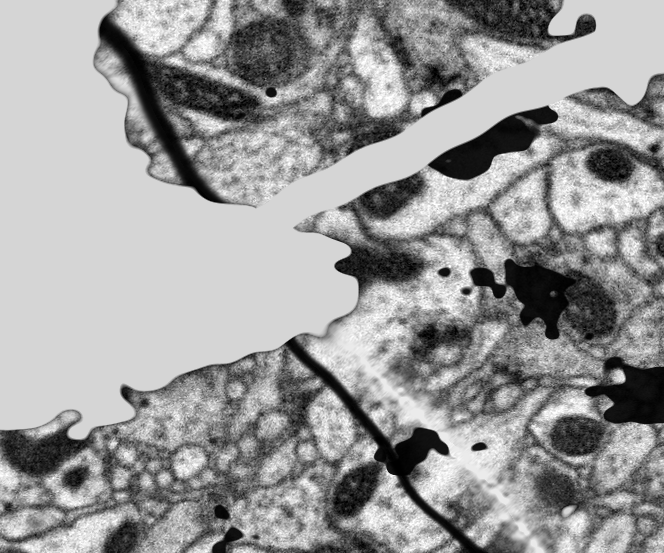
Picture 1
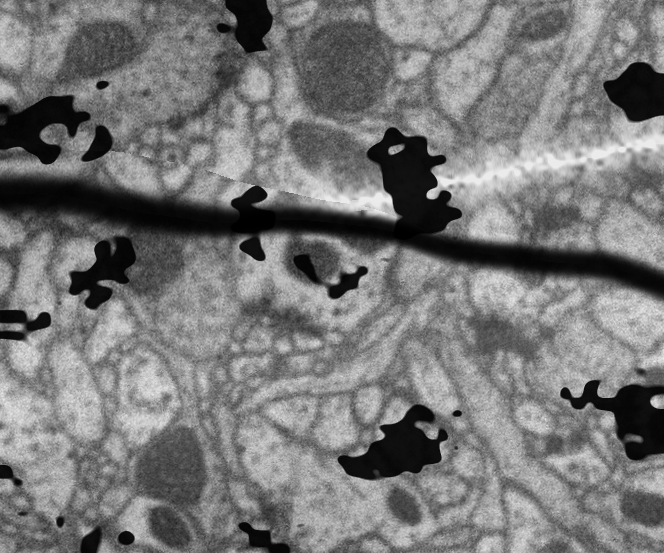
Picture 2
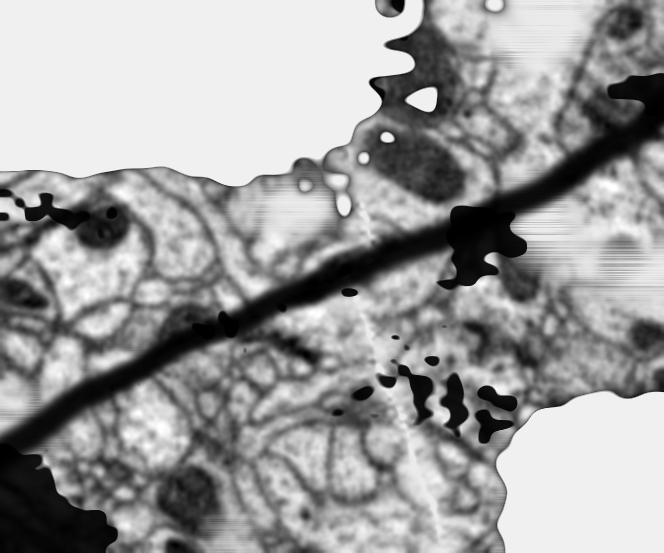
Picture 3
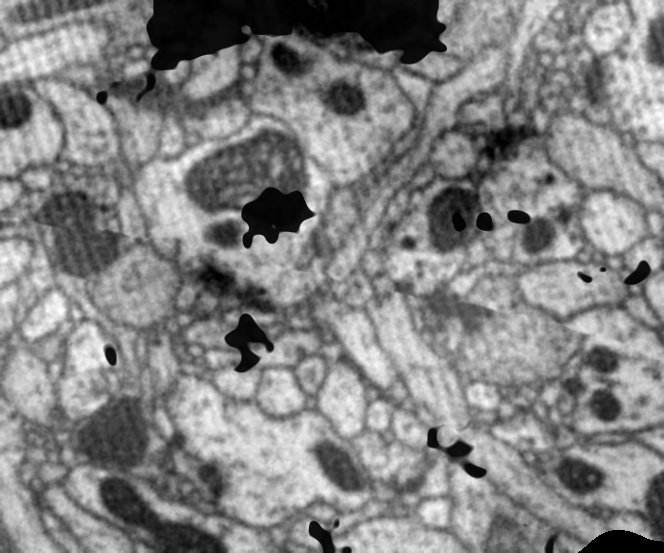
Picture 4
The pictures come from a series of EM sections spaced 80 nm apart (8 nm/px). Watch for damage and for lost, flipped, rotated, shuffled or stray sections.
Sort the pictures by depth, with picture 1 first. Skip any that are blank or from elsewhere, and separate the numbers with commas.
1, 4, 2, 3

